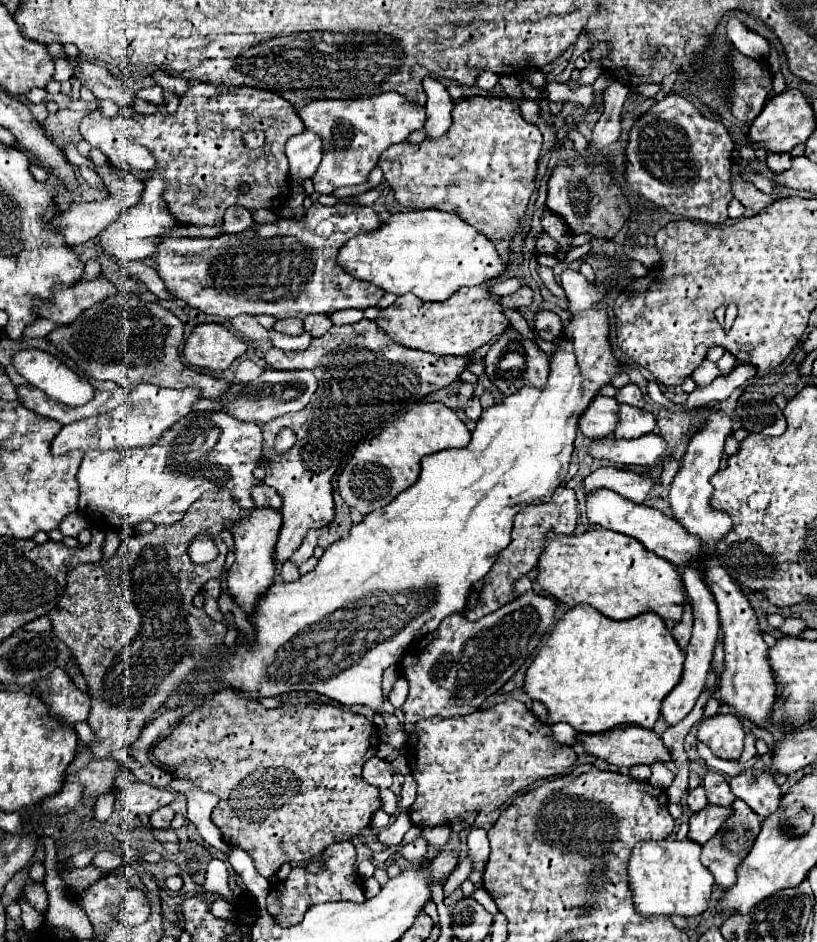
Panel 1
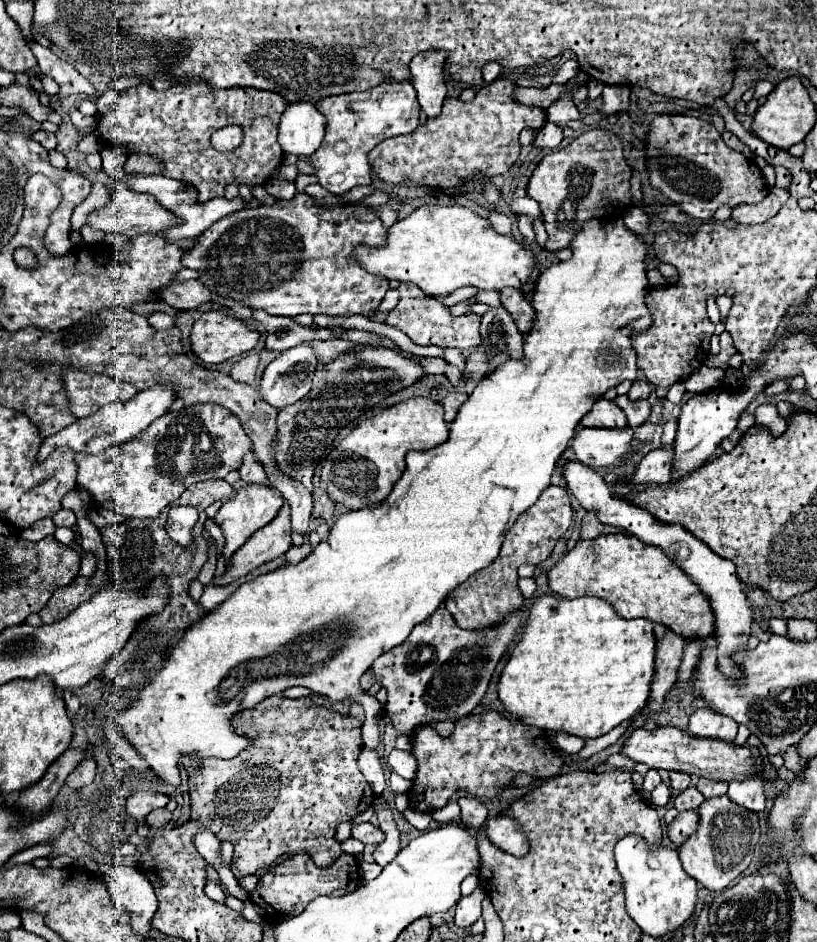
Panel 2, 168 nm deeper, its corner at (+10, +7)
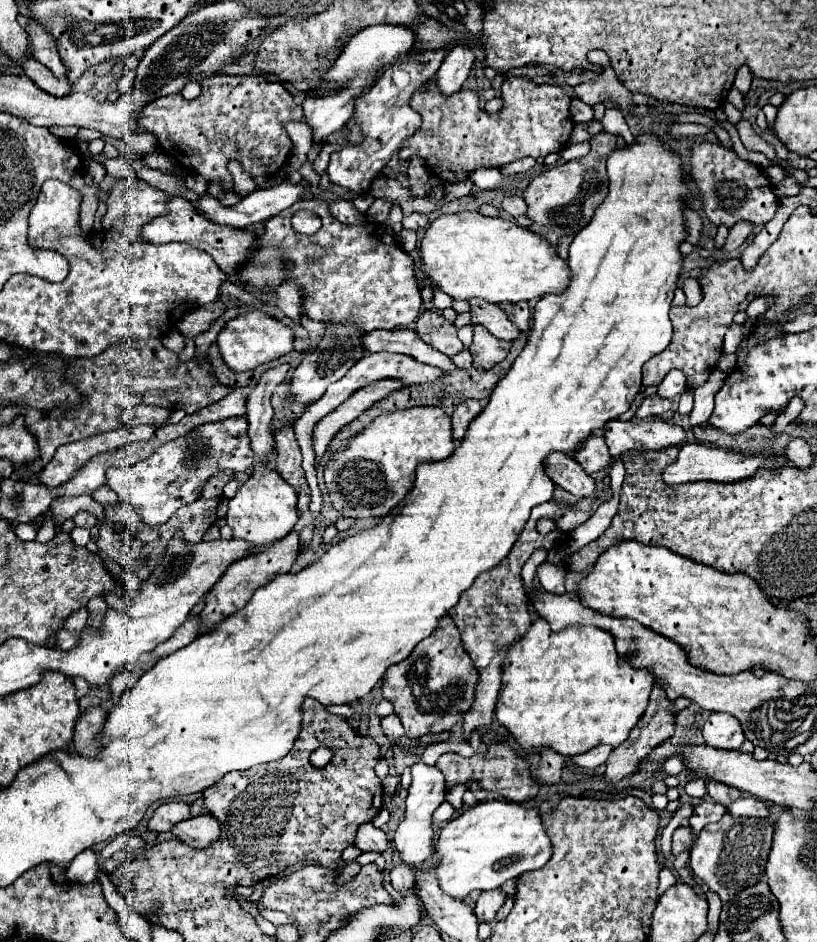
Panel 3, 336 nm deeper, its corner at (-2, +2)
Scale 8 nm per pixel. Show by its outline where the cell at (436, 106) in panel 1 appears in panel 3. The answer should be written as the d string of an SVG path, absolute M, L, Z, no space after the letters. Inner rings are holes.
M458 42L444 58L440 70L436 72L436 84L442 94L454 94L462 88L466 78L470 76L470 68L474 62L474 52L470 46Z

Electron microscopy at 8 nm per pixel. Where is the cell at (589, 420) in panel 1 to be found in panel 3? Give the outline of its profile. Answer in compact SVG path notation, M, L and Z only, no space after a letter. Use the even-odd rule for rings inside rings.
M610 420L604 438L612 452L612 458L616 458L628 450L648 452L680 446L686 442L686 432L682 426L664 420L642 420L640 424Z

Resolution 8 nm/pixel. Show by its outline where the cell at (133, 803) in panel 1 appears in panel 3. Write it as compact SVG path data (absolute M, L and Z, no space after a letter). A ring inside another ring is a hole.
M166 802L156 808L154 816L148 822L148 830L170 832L178 822L184 822L190 818L192 818L192 812L188 802Z

